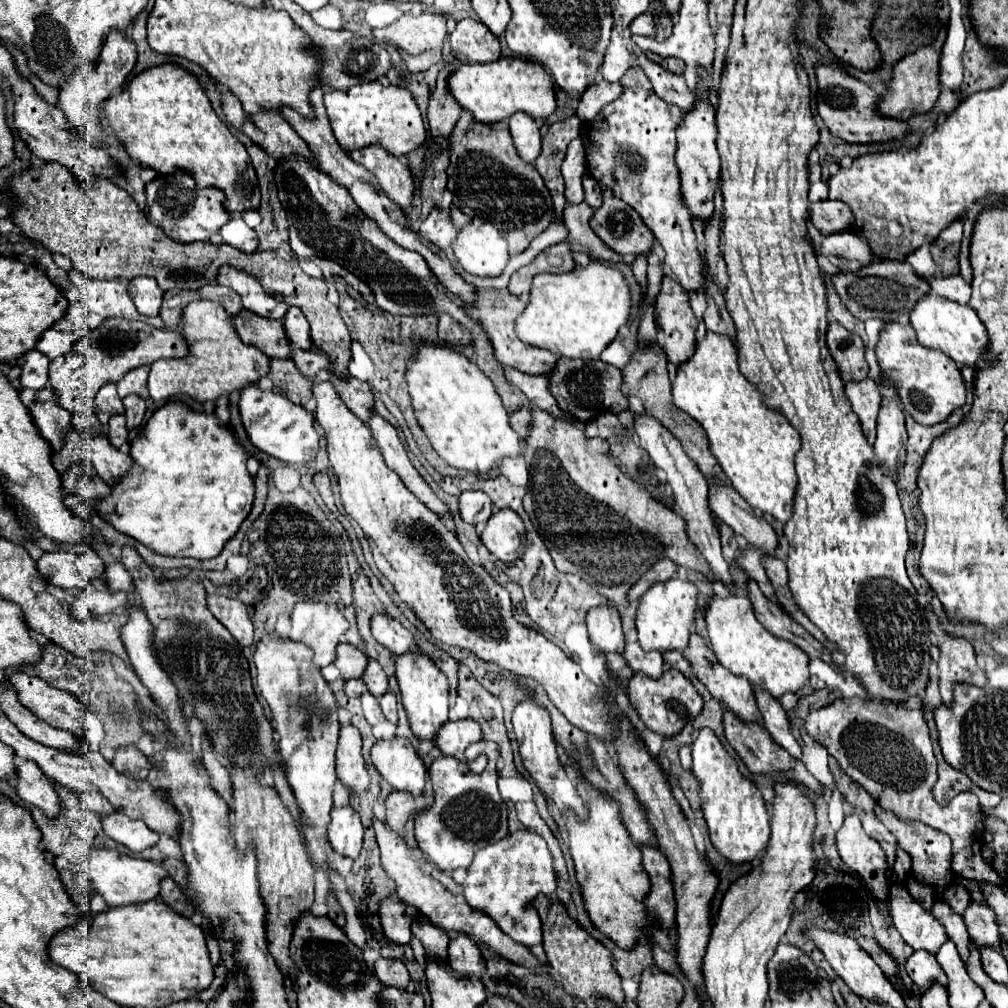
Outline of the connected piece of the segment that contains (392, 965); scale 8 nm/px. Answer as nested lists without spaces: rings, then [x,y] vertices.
[[[379,958],[375,962],[375,974],[383,986],[405,988],[411,980],[405,964],[401,960],[393,960],[393,958]]]

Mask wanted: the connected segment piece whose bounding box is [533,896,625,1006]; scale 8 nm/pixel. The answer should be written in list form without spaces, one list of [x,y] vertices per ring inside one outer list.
[[[537,896],[533,900],[533,906],[541,914],[543,946],[549,966],[553,968],[555,974],[561,974],[563,984],[567,988],[573,988],[575,996],[581,1000],[587,998],[595,1000],[597,996],[607,996],[617,1006],[623,1006],[625,994],[621,990],[621,978],[613,966],[611,952],[599,940],[595,940],[587,930],[579,926],[555,896]]]

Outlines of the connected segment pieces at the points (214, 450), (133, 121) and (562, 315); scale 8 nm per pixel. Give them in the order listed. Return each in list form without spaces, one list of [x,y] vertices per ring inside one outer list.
[[[181,402],[163,404],[131,442],[131,458],[133,468],[129,474],[121,476],[121,480],[111,486],[111,492],[91,506],[121,534],[135,538],[157,554],[197,560],[213,558],[221,552],[227,540],[235,536],[241,522],[251,512],[255,488],[245,466],[247,452],[237,444],[235,434],[227,426],[217,424],[215,414],[193,412]]]
[[[165,62],[135,74],[133,80],[119,94],[113,94],[103,102],[103,118],[113,128],[115,136],[123,142],[127,154],[141,164],[153,168],[159,174],[173,174],[175,170],[183,170],[195,178],[199,188],[215,186],[223,190],[227,196],[225,206],[229,212],[259,208],[261,194],[257,186],[257,176],[245,146],[231,134],[227,124],[219,120],[219,116],[215,116],[215,110],[211,108],[211,102],[197,76],[185,70],[181,64]]]
[[[593,260],[589,266],[577,266],[565,274],[537,274],[533,278],[531,298],[525,310],[515,320],[515,334],[521,342],[551,350],[567,358],[599,358],[599,354],[615,340],[617,330],[627,322],[631,312],[631,294],[629,286],[623,280],[623,274],[617,268],[607,266],[605,262]]]

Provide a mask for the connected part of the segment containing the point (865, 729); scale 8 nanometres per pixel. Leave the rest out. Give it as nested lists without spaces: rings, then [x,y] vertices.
[[[837,698],[831,706],[811,712],[805,726],[807,732],[837,758],[843,772],[861,784],[881,808],[895,812],[903,820],[919,820],[947,834],[953,842],[955,876],[995,886],[1005,882],[993,866],[983,860],[985,816],[977,796],[973,792],[961,792],[947,806],[933,800],[931,788],[937,782],[937,760],[921,710],[885,708],[885,704],[865,698]]]

